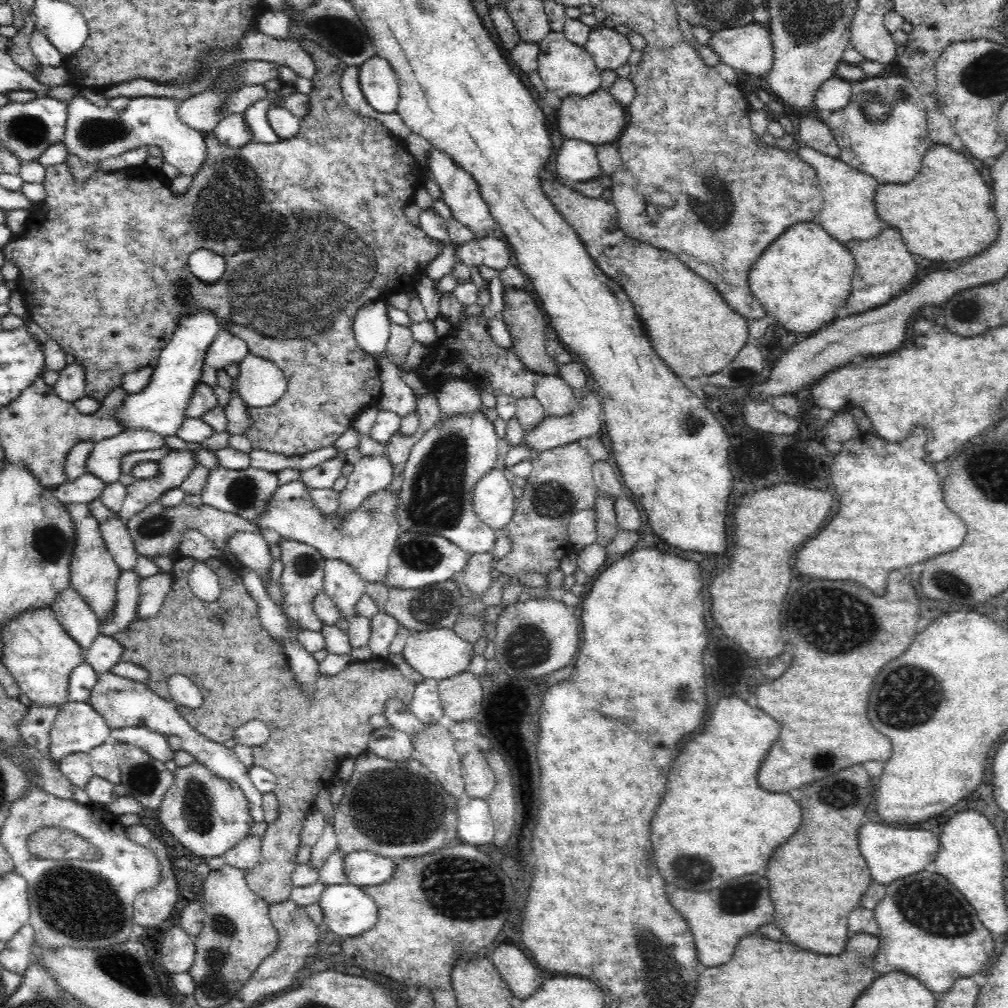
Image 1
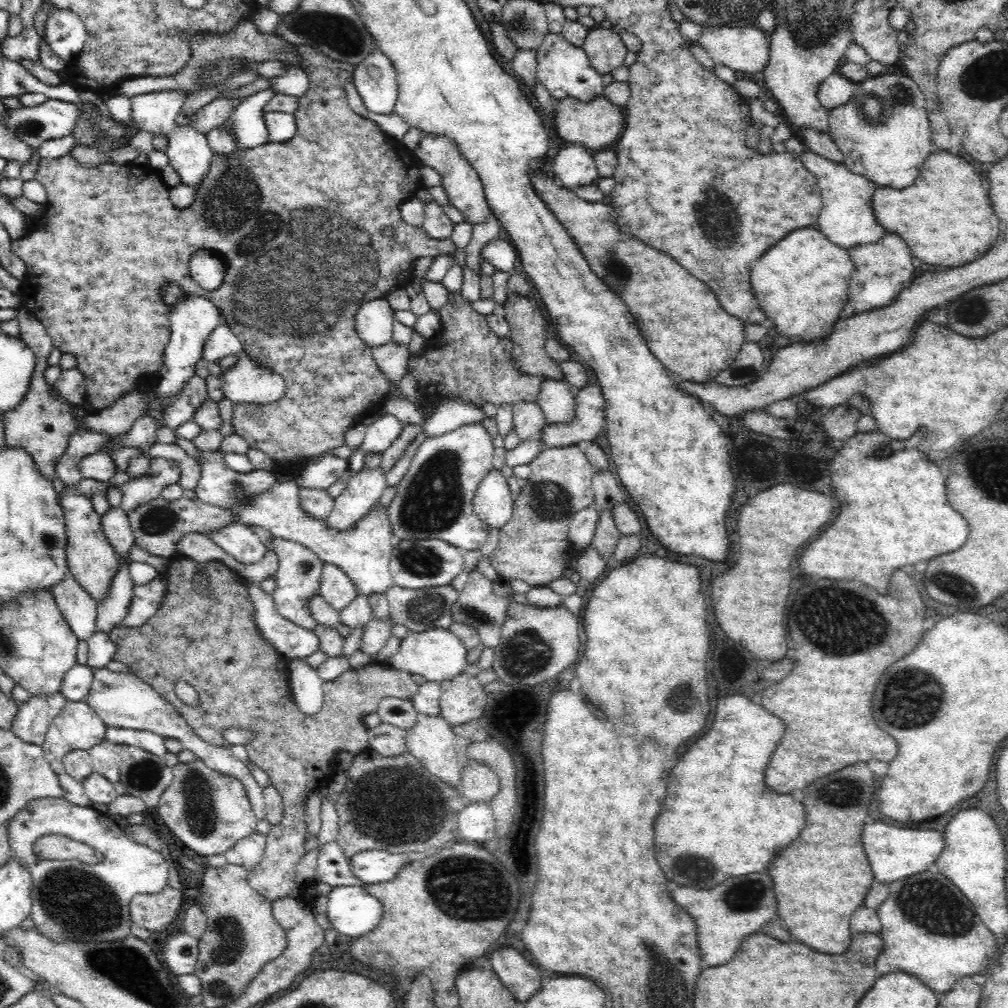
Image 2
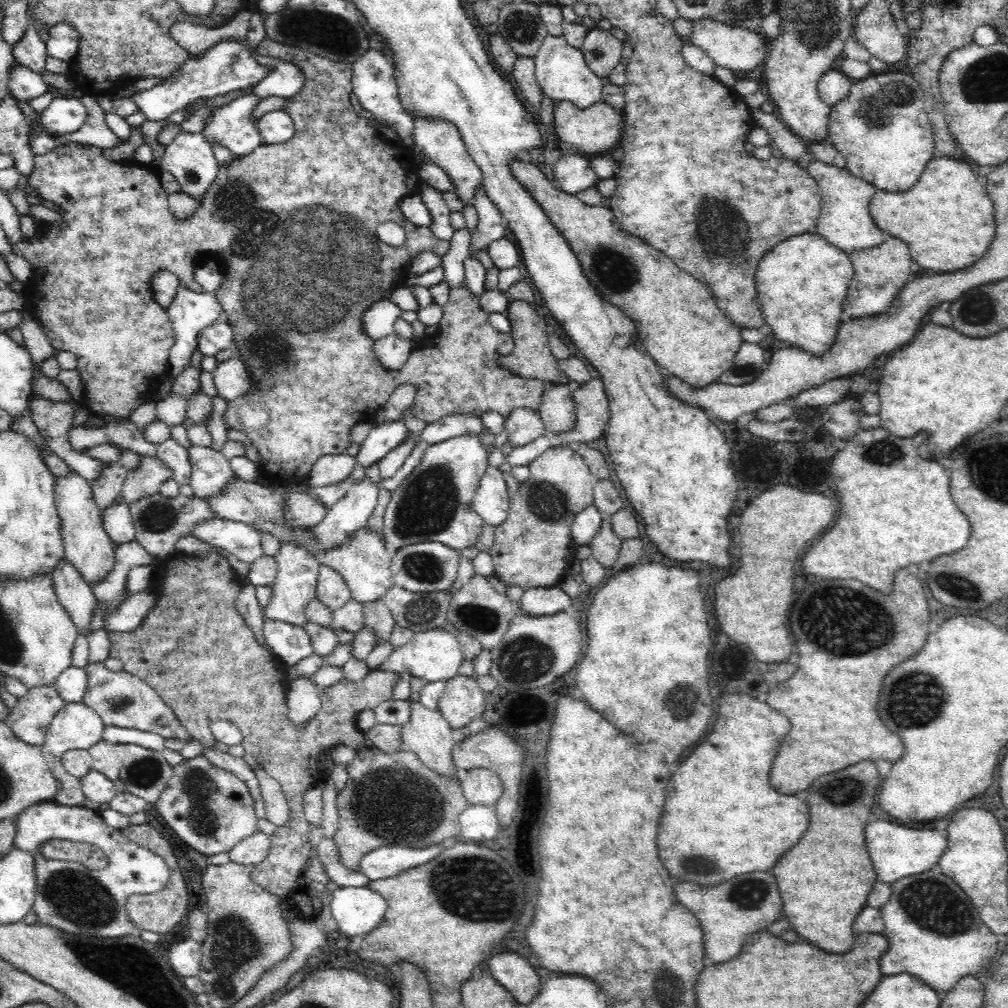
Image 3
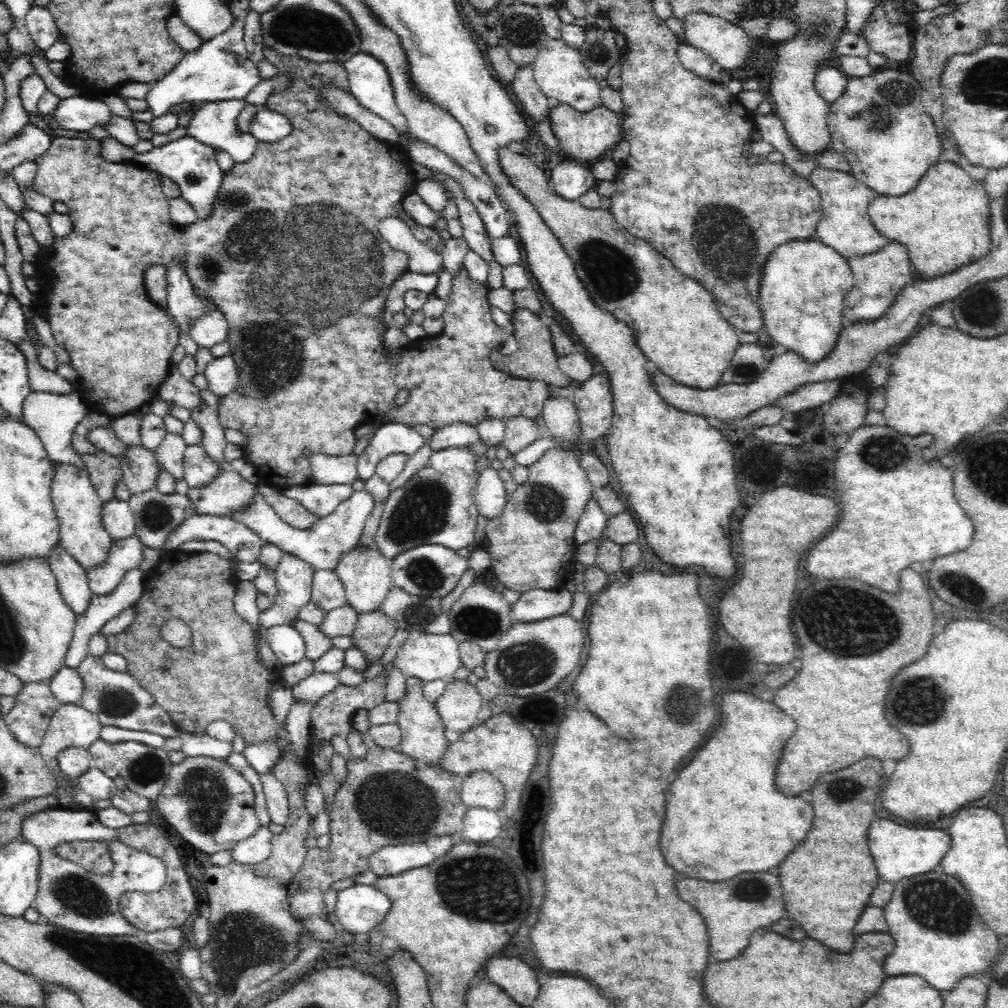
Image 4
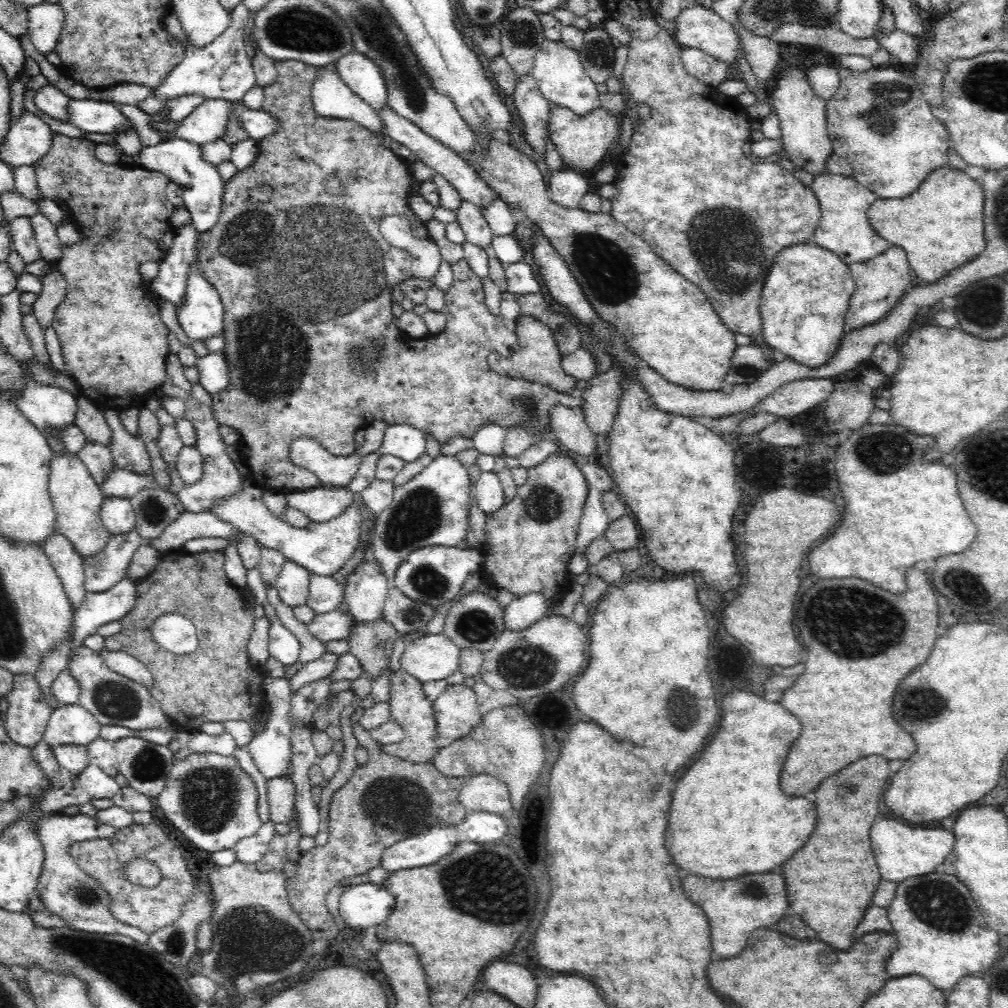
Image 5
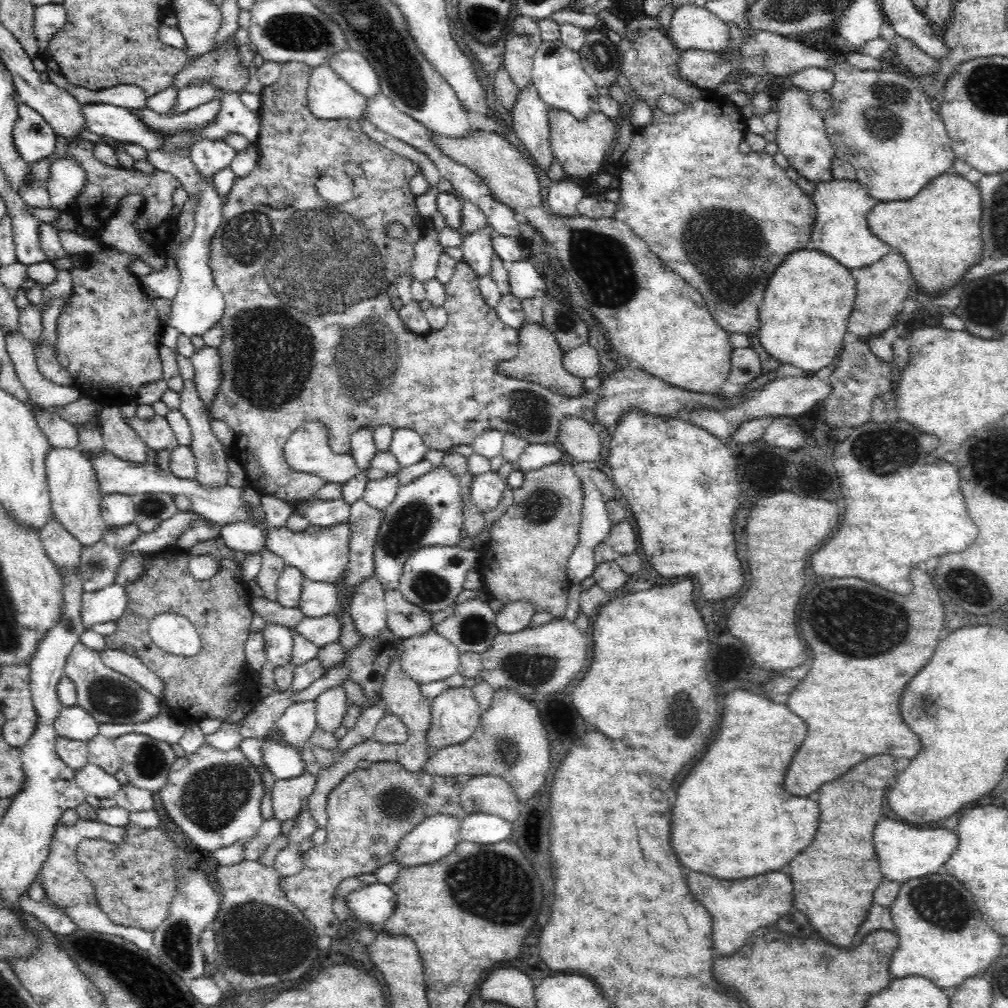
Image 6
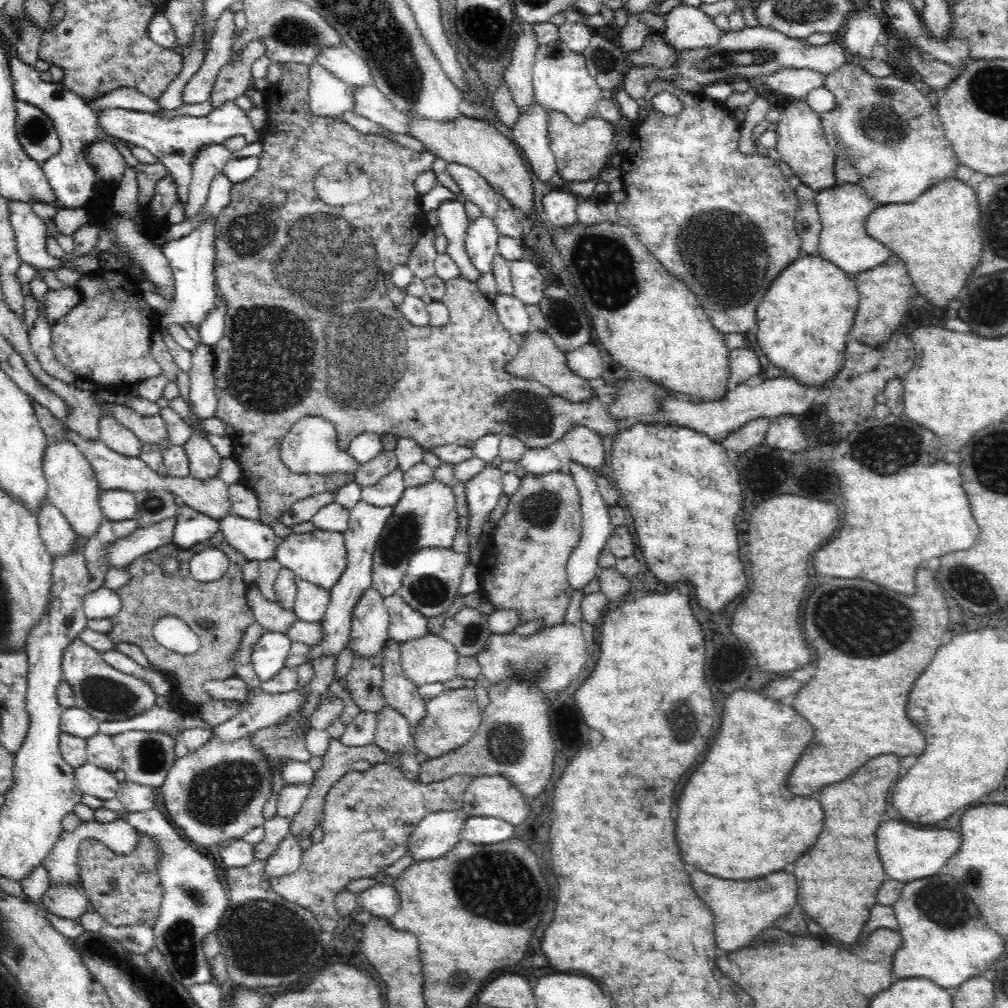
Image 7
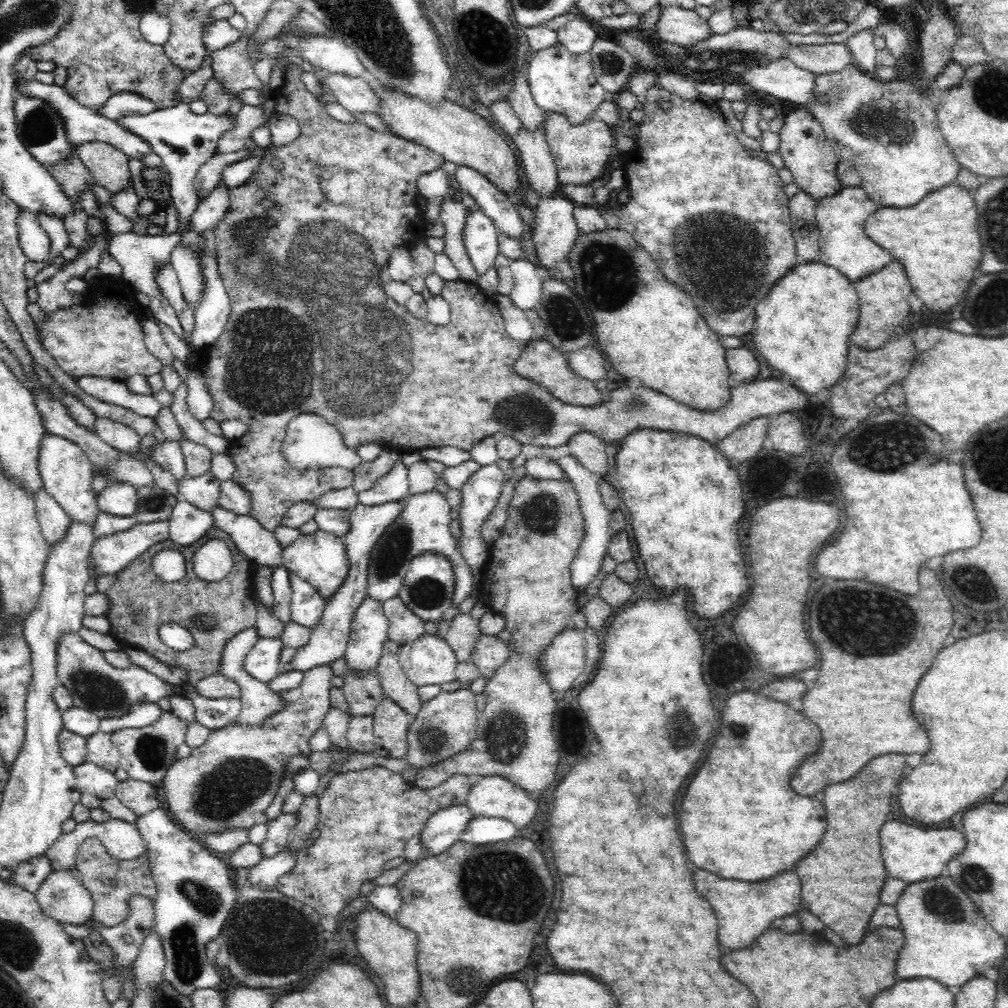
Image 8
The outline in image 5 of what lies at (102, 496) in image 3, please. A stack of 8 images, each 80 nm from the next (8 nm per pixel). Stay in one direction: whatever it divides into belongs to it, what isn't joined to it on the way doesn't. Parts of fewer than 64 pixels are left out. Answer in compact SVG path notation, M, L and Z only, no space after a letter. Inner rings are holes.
M88 441L76 456L86 465L94 483L102 490L108 475L116 468L115 460L108 447Z

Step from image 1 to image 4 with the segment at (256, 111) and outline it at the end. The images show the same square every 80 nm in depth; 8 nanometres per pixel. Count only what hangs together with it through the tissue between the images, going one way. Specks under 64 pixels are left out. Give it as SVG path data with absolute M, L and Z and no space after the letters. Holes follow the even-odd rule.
M245 98L207 102L193 116L190 124L187 126L187 134L197 138L214 150L226 152L234 159L235 163L248 162L257 150L259 141L252 136L251 132L240 132L237 129L236 119L246 105L248 105L248 102Z

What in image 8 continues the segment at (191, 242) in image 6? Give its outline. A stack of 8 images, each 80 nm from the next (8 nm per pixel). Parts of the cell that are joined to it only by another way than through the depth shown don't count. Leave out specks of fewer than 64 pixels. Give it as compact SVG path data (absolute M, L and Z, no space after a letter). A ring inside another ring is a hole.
M178 243L170 252L170 264L180 281L184 301L195 311L205 287L200 255L192 247L182 247Z

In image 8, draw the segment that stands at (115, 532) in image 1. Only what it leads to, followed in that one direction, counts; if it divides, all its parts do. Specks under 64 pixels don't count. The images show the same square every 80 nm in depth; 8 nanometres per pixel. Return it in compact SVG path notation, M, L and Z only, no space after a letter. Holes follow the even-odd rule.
M110 484L97 496L101 512L114 517L132 517L138 505L137 490L130 484Z

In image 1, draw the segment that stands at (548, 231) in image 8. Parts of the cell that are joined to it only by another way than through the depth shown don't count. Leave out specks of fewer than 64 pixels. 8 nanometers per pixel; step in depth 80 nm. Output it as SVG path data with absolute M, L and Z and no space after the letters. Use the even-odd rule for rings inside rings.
M565 139L556 166L558 174L573 183L587 182L590 178L601 176L596 148L584 139Z

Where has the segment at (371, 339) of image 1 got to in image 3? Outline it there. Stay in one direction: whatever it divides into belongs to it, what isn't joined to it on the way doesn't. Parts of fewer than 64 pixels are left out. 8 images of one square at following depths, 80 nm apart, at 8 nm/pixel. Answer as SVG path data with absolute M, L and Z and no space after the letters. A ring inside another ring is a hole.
M382 298L372 302L360 316L362 327L372 342L380 340L393 333L396 319L400 317L401 310L392 300Z

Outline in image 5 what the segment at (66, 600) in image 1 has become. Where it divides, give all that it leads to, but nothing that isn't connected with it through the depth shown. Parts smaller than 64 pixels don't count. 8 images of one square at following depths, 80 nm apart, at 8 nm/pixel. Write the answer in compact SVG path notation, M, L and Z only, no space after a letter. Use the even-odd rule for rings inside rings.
M52 532L44 541L43 551L62 582L62 588L74 610L82 604L87 590L83 560L70 541L58 532Z

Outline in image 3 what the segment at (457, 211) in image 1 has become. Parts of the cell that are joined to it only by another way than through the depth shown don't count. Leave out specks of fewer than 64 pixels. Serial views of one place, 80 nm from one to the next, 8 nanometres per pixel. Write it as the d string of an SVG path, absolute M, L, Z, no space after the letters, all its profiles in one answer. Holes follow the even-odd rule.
M417 119L413 120L413 147L411 155L419 156L421 162L436 163L450 177L452 185L454 185L454 195L458 201L464 205L472 205L475 203L476 191L482 185L482 172L478 165L472 161L464 141L460 137L460 131L444 120Z

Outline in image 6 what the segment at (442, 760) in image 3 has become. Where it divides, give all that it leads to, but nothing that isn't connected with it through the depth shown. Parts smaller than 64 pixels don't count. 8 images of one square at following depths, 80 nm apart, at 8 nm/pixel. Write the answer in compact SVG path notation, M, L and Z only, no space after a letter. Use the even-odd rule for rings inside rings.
M391 659L388 670L385 672L384 682L381 688L382 703L386 705L387 712L398 717L406 725L407 739L402 744L381 744L375 743L371 739L362 741L350 747L342 753L335 762L336 765L331 769L323 769L317 776L314 792L309 795L309 809L312 816L316 819L320 829L327 829L327 798L331 790L340 784L340 781L356 767L359 760L370 760L370 762L380 762L380 760L393 760L399 762L408 772L418 772L425 766L432 752L426 743L426 733L431 724L431 703L422 694L421 684L412 680L401 667L401 659Z

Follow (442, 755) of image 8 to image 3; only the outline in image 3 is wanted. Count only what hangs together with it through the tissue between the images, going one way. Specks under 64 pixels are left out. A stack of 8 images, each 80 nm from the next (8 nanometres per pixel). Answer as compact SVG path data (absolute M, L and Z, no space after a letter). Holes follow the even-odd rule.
M456 675L444 684L437 710L454 730L468 726L474 718L484 712L485 692L480 689L476 678Z

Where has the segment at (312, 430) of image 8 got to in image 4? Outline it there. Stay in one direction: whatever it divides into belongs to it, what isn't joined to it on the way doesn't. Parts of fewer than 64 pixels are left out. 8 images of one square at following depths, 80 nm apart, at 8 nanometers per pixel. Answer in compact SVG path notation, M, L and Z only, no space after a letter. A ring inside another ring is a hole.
M313 454L309 461L313 484L351 484L357 478L357 456L355 454L340 456Z

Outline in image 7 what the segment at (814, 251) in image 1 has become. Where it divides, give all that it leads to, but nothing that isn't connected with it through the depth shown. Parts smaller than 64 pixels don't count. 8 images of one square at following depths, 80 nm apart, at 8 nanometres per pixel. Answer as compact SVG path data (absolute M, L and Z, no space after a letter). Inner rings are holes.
M802 254L798 260L788 264L788 268L784 268L776 280L772 280L764 298L757 304L758 344L774 366L783 371L790 370L792 378L803 386L828 383L842 368L844 338L849 334L858 300L856 283L850 275L819 254Z

